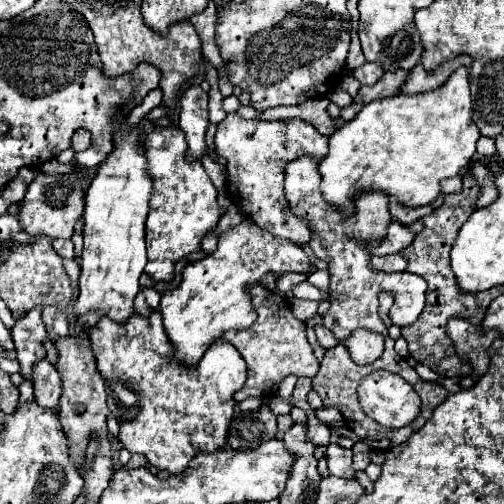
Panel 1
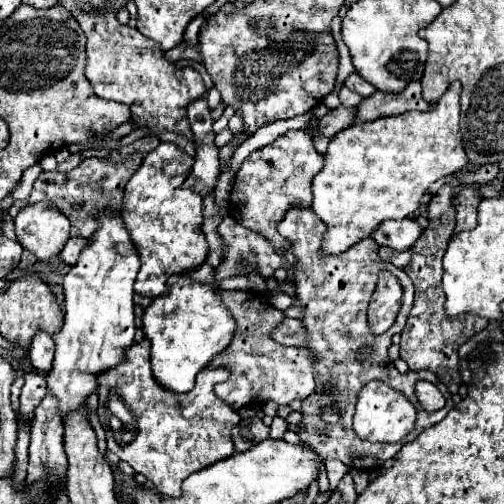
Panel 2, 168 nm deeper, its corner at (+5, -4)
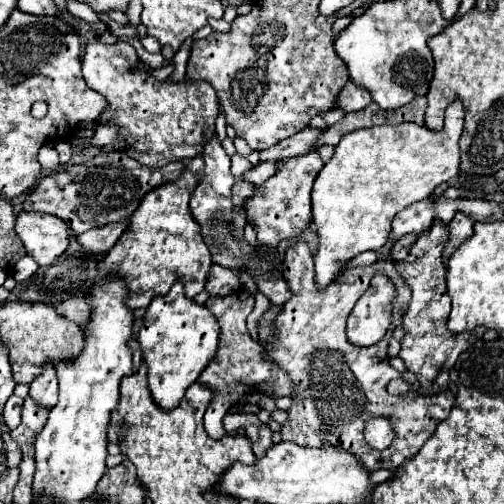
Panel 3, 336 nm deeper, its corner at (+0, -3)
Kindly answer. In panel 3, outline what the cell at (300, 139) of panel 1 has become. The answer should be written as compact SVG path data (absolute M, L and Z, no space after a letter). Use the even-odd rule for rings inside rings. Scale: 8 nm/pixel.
M316 151L300 155L300 157L292 157L280 163L280 169L274 177L270 177L264 185L256 187L254 197L246 201L244 209L256 227L260 243L276 247L284 239L298 237L312 223L310 191L322 167L324 163Z

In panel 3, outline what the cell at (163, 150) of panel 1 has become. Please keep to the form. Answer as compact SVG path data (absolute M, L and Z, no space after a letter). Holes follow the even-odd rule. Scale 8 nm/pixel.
M184 171L182 179L150 191L130 217L130 227L104 255L104 273L120 277L128 285L130 295L126 297L126 305L130 309L146 307L152 297L166 295L176 281L184 285L186 297L190 299L204 289L212 261L210 251L200 237L200 227L188 207L190 191L194 191L196 185L196 177L190 171Z

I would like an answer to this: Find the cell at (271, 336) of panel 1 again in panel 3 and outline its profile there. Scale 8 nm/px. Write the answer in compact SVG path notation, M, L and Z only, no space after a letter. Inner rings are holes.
M240 291L226 295L226 297L210 297L206 301L206 307L210 309L210 313L218 319L220 325L220 343L218 343L218 351L214 355L214 359L208 363L208 367L202 371L202 375L198 377L200 385L210 387L214 399L210 401L210 407L206 409L204 415L204 425L206 431L212 439L220 439L226 431L222 425L224 415L228 413L228 409L232 405L236 405L246 393L252 393L260 383L268 383L270 385L270 397L282 397L282 395L290 395L292 383L288 379L288 375L272 361L266 361L262 357L264 347L254 341L246 329L246 317L250 315L252 307L254 307L254 295L248 291Z

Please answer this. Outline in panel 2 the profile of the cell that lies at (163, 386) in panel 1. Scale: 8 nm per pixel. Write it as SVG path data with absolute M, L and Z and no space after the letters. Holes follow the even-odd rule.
M143 338L141 342L131 344L131 346L125 350L125 360L123 360L121 364L117 364L117 366L109 368L107 372L101 372L101 376L97 376L97 382L99 382L99 388L97 388L97 392L99 392L99 410L97 410L97 414L99 414L99 422L101 422L101 426L103 426L105 432L107 432L107 448L109 448L113 454L117 454L119 460L125 460L137 474L143 474L145 478L149 478L149 480L159 488L157 492L175 498L175 496L181 496L181 482L183 482L189 474L193 474L193 472L197 472L197 470L201 470L201 468L205 468L205 466L209 466L209 464L213 464L213 462L217 462L217 460L223 460L223 458L227 458L227 456L231 456L231 454L235 452L235 448L233 448L233 440L231 440L231 428L233 428L241 418L239 418L239 414L235 412L235 408L229 408L229 404L225 404L225 400L217 398L217 396L215 396L215 390L213 390L215 384L229 380L229 376L231 376L229 370L225 370L225 368L203 368L203 370L197 374L197 382L195 382L195 388L193 388L191 392L187 392L187 394L175 394L175 392L163 388L163 386L155 380L155 376L153 376L153 372L151 372L151 356L149 356L149 348L151 348L151 344L149 344L147 338ZM111 396L119 396L119 398L129 406L129 410L131 410L133 416L135 416L135 430L125 430L125 428L123 428L123 422L119 422L119 418L115 418L115 414L113 414L111 408L109 408L109 400L111 400Z

